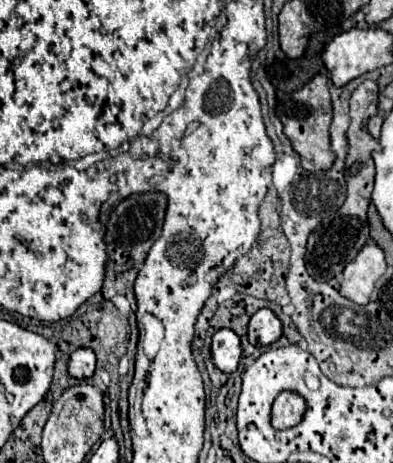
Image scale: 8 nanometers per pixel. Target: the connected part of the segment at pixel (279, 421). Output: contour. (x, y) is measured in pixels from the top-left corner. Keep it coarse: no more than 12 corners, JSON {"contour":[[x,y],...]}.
{"contour":[[282,391],[272,407],[272,427],[290,429],[306,411],[306,399]]}

